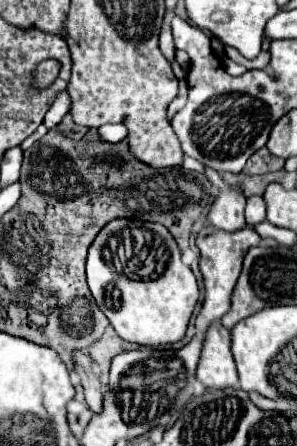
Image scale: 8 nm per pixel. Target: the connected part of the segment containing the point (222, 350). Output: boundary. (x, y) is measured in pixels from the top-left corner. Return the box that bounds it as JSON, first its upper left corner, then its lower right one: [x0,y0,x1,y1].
[196,323,238,391]

